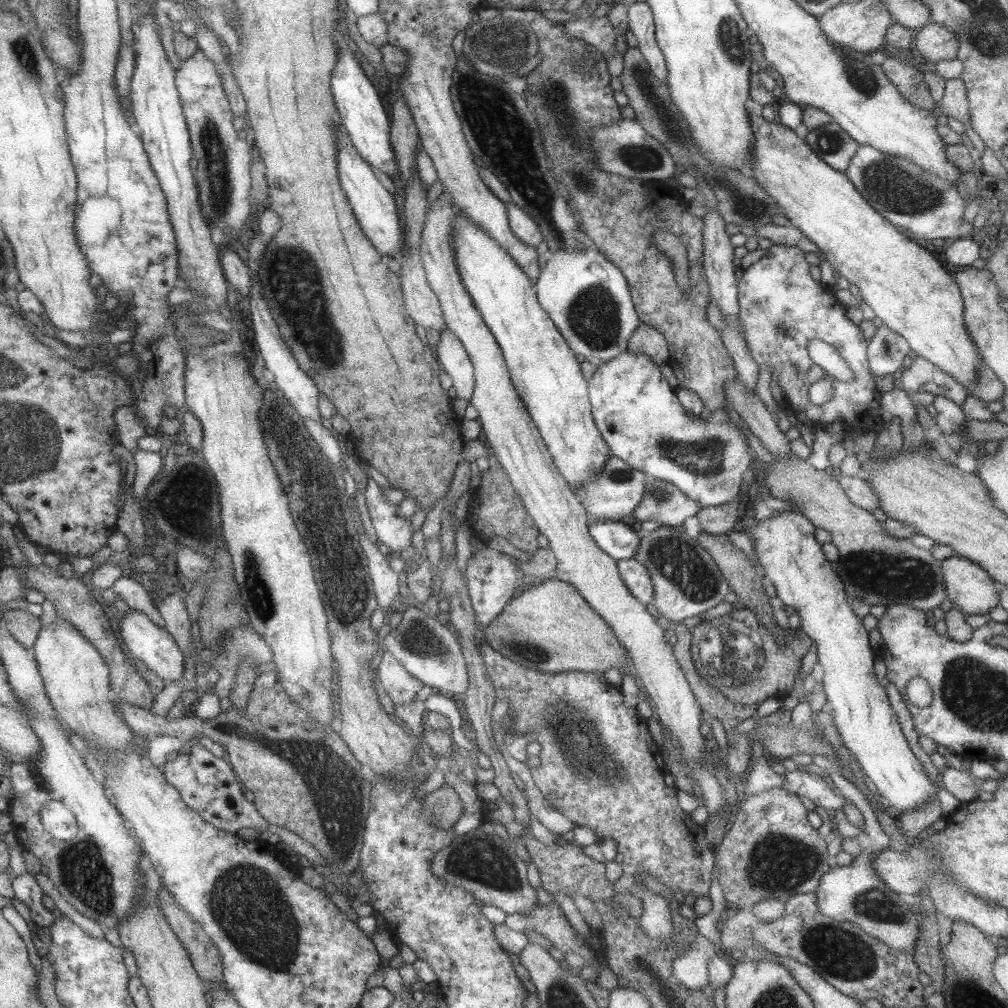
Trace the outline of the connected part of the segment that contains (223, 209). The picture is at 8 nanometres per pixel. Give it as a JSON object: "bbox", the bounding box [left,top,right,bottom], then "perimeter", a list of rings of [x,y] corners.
{"bbox":[175,50,252,239],"perimeter":[[[197,50],[189,58],[181,61],[181,67],[175,73],[175,86],[184,114],[185,124],[188,128],[192,157],[195,158],[195,183],[197,184],[197,202],[200,206],[201,216],[211,227],[219,228],[221,232],[229,232],[229,237],[245,239],[248,230],[243,227],[249,222],[251,212],[250,191],[250,159],[252,155],[252,142],[249,139],[239,139],[231,120],[234,114],[231,112],[228,98],[221,88],[220,74],[217,74],[216,66],[205,58],[205,55]]]}

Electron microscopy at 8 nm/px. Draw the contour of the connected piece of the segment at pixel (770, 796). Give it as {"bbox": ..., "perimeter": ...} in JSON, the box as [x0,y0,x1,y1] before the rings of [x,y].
{"bbox":[713,787,832,908],"perimeter":[[[773,787],[741,799],[738,808],[735,820],[727,827],[713,852],[718,872],[717,883],[721,886],[727,905],[734,908],[751,907],[767,898],[785,903],[795,894],[814,893],[823,874],[832,867],[832,860],[825,850],[823,836],[809,826],[808,810],[798,797],[781,787]]]}

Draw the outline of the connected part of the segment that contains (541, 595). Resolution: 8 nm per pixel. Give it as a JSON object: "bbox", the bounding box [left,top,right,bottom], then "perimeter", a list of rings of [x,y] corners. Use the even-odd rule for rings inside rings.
{"bbox":[476,577,629,673],"perimeter":[[[555,577],[543,579],[542,583],[537,584],[537,586],[530,585],[525,588],[521,588],[511,599],[508,600],[504,609],[501,610],[496,617],[493,617],[491,622],[488,622],[487,626],[477,629],[476,622],[476,632],[478,640],[487,643],[493,650],[495,650],[495,652],[499,652],[501,656],[511,660],[512,662],[517,662],[517,664],[525,666],[525,668],[538,670],[542,673],[558,673],[570,670],[581,672],[605,672],[610,668],[610,666],[616,667],[623,673],[626,671],[626,657],[629,657],[626,654],[626,650],[620,645],[620,642],[617,642],[616,636],[613,634],[613,631],[609,626],[607,626],[607,623],[585,602],[585,600],[583,600],[583,597],[577,592],[577,589],[575,589],[573,585],[560,581]]]}

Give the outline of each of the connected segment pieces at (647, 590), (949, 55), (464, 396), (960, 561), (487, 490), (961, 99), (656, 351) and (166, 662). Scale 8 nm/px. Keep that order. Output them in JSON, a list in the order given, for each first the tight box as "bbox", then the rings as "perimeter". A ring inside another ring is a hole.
[{"bbox":[616,558,653,605],"perimeter":[[[634,558],[616,560],[616,567],[629,592],[643,605],[651,603],[653,585],[648,570]]]},{"bbox":[910,21,958,63],"perimeter":[[[929,21],[917,30],[910,51],[921,61],[936,63],[940,60],[953,60],[958,48],[957,35],[946,26]]]},{"bbox":[433,327,474,401],"perimeter":[[[445,327],[433,351],[442,372],[451,378],[455,398],[469,401],[474,386],[473,367],[461,342]]]},{"bbox":[940,555,998,615],"perimeter":[[[957,555],[940,564],[946,598],[966,615],[987,614],[998,604],[995,582],[980,566]]]},{"bbox":[471,462,539,555],"perimeter":[[[493,462],[491,468],[482,473],[479,485],[482,493],[480,501],[483,514],[474,517],[474,520],[477,520],[477,526],[471,530],[476,530],[475,535],[483,541],[490,540],[493,536],[506,538],[517,550],[532,555],[538,548],[537,536],[539,536],[539,532],[523,508],[521,498],[512,487],[502,466],[498,462]]]},{"bbox":[931,77,970,125],"perimeter":[[[960,77],[945,79],[943,96],[931,113],[935,118],[941,115],[952,116],[955,120],[961,123],[965,121],[970,125],[966,90]]]},{"bbox":[626,323,669,365],"perimeter":[[[640,323],[627,341],[626,350],[633,354],[646,354],[649,360],[661,365],[669,362],[669,349],[663,335],[645,323]]]},{"bbox":[118,609,185,684],"perimeter":[[[129,609],[122,614],[118,626],[119,636],[133,655],[133,660],[143,662],[146,668],[153,672],[152,674],[162,678],[166,684],[181,678],[181,673],[184,673],[185,669],[185,657],[177,648],[173,637],[164,628],[153,624],[146,614],[135,609]]]}]

